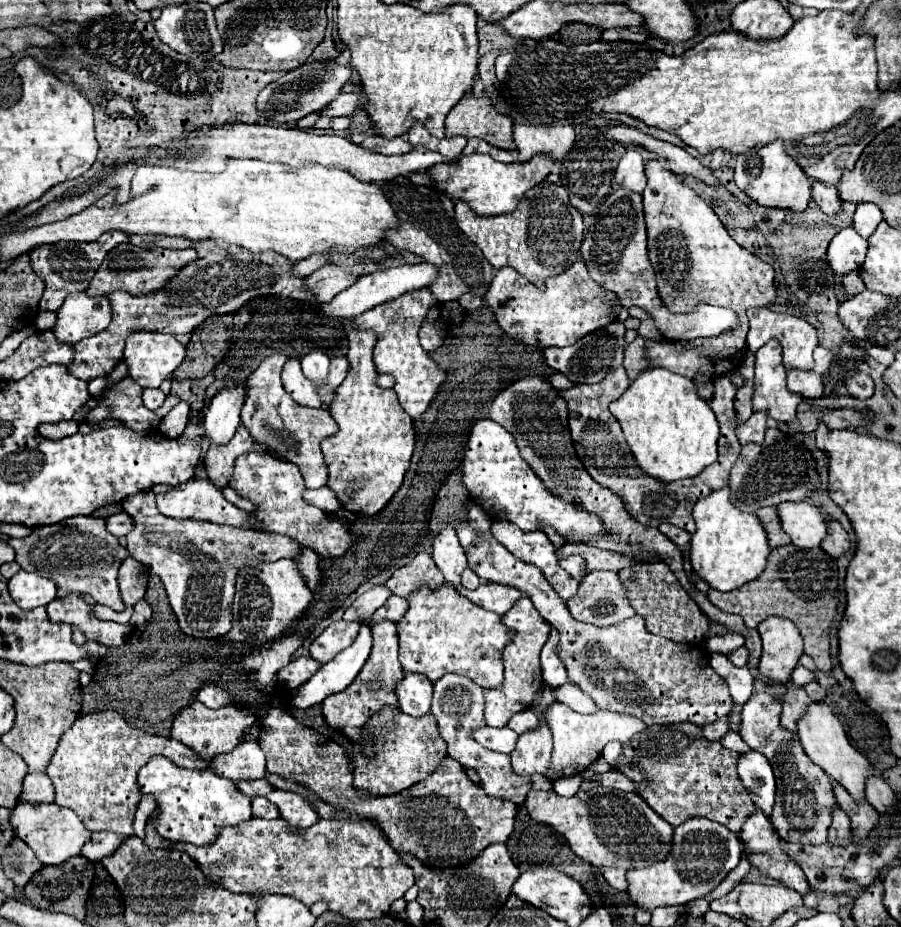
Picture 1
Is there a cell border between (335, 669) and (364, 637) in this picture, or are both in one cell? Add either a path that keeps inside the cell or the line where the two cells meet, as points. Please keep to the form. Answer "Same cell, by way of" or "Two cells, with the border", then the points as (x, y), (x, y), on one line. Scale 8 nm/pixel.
Same cell, by way of (358, 661)

